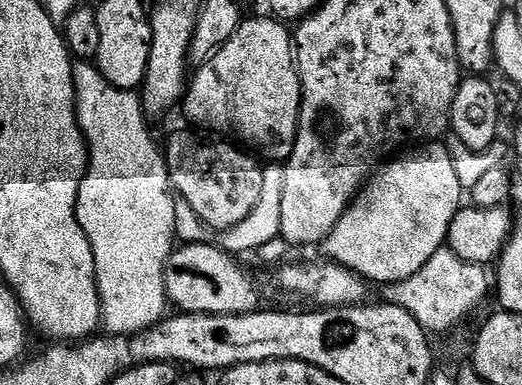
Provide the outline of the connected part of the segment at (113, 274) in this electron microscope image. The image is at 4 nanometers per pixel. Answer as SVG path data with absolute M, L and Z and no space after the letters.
M86 60L74 62L74 112L88 147L88 165L78 189L76 216L90 237L102 305L101 325L107 335L133 336L158 325L168 314L166 261L176 249L178 229L170 173L166 171L166 159L159 143L157 146L150 135L151 123L141 97L135 91L113 86L98 71L97 65Z

